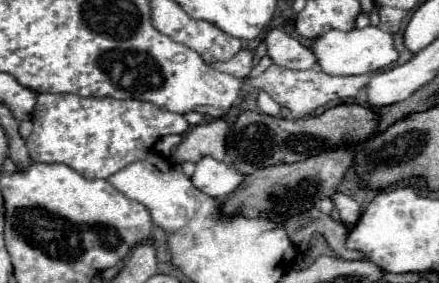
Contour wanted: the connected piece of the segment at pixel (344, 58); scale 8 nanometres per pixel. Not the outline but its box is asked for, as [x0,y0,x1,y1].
[308,26,398,76]

